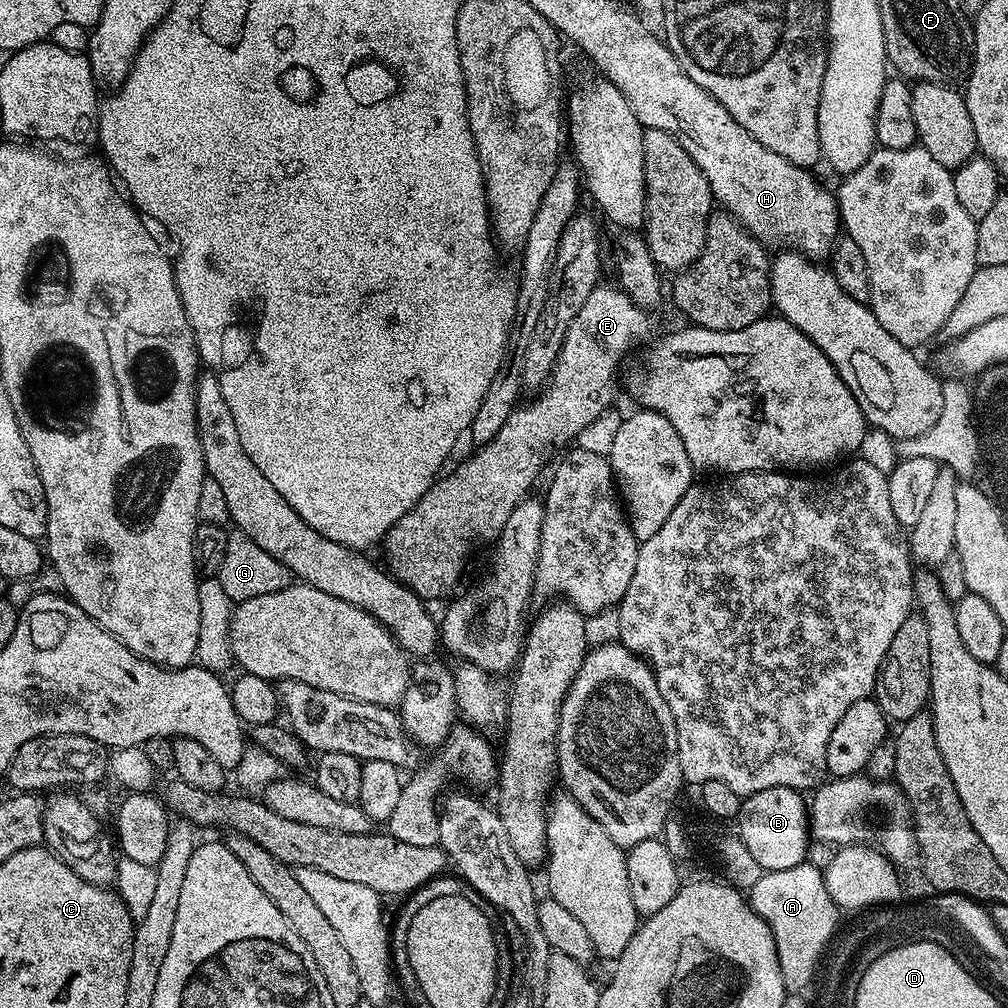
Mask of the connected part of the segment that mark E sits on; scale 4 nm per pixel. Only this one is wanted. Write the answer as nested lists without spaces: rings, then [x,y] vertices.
[[[601,282],[596,285],[596,289],[590,294],[590,298],[586,298],[586,302],[582,306],[582,310],[578,310],[578,314],[574,314],[574,318],[570,322],[570,330],[566,330],[566,338],[562,342],[562,350],[556,359],[556,365],[552,371],[552,376],[548,379],[547,384],[539,389],[538,394],[532,401],[521,403],[512,411],[510,418],[506,418],[506,422],[502,425],[502,430],[498,430],[498,434],[494,434],[494,438],[490,438],[490,442],[479,445],[475,449],[476,453],[469,458],[465,464],[460,464],[453,470],[452,476],[447,474],[441,475],[435,484],[431,484],[426,490],[426,494],[422,494],[422,498],[410,511],[388,531],[388,535],[382,541],[382,549],[384,548],[384,556],[388,559],[386,564],[387,571],[391,573],[397,580],[410,588],[414,594],[425,602],[436,600],[439,596],[444,596],[456,583],[460,580],[460,575],[464,572],[464,567],[468,564],[468,555],[472,552],[476,540],[488,539],[489,542],[495,541],[499,537],[500,532],[506,526],[506,518],[510,518],[510,514],[514,514],[514,506],[518,506],[531,492],[532,483],[536,480],[536,475],[540,472],[540,467],[544,464],[544,451],[547,448],[556,448],[559,444],[564,444],[567,440],[575,441],[579,437],[580,432],[586,426],[590,426],[590,422],[594,422],[594,418],[601,416],[603,412],[609,411],[613,407],[612,404],[616,400],[616,371],[620,368],[620,363],[624,360],[624,355],[635,346],[639,340],[644,340],[652,332],[652,320],[647,311],[639,308],[631,297],[627,296],[618,286],[610,285],[607,282]]]

